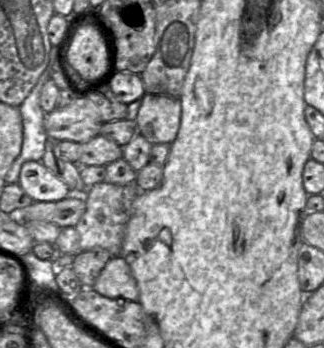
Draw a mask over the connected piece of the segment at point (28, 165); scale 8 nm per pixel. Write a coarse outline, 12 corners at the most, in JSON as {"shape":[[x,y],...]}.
{"shape":[[40,161],[22,165],[18,184],[36,202],[71,194]]}

